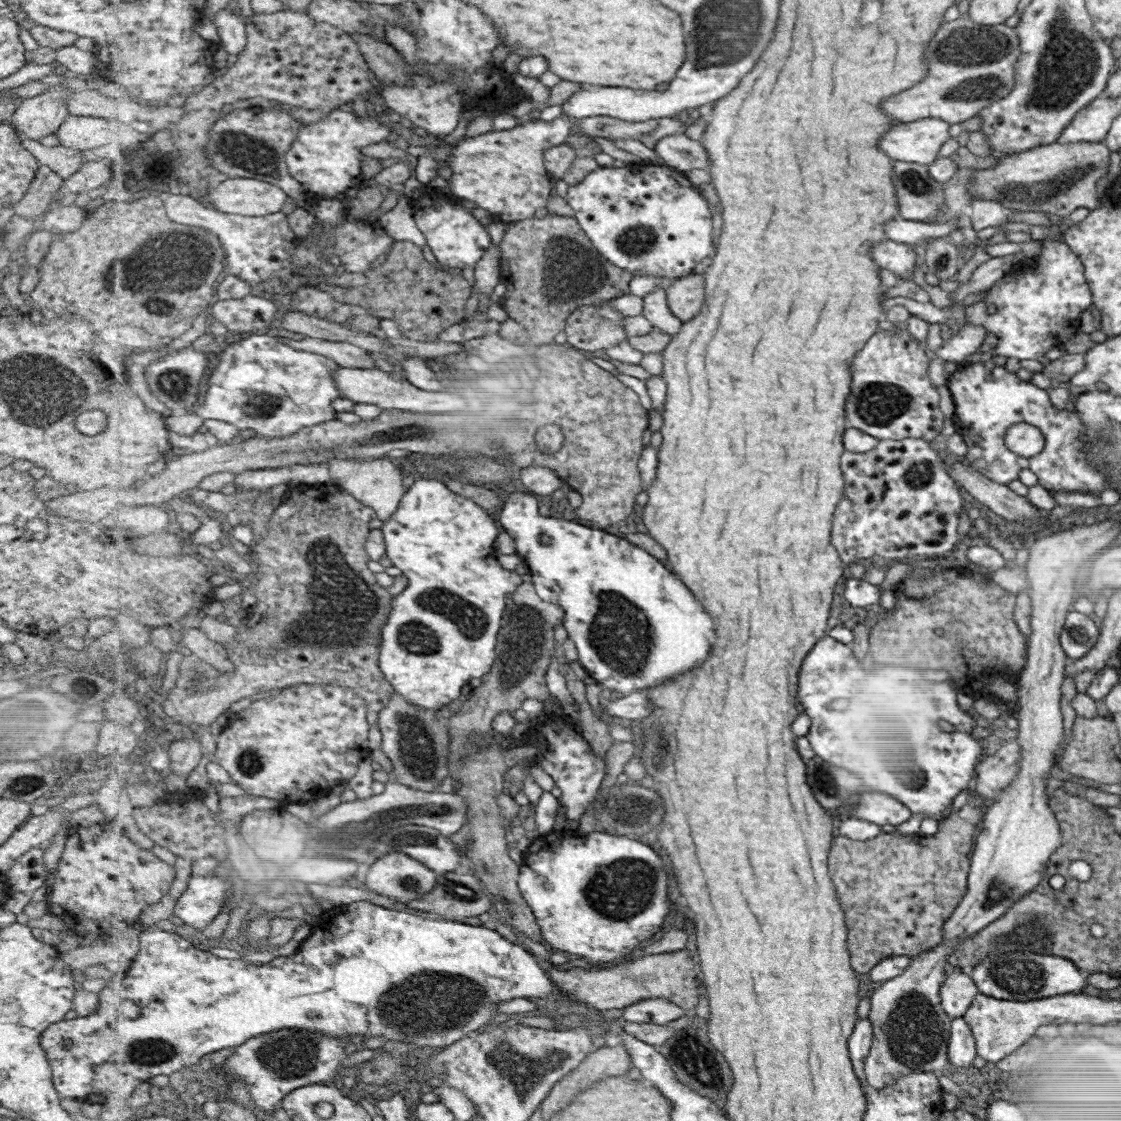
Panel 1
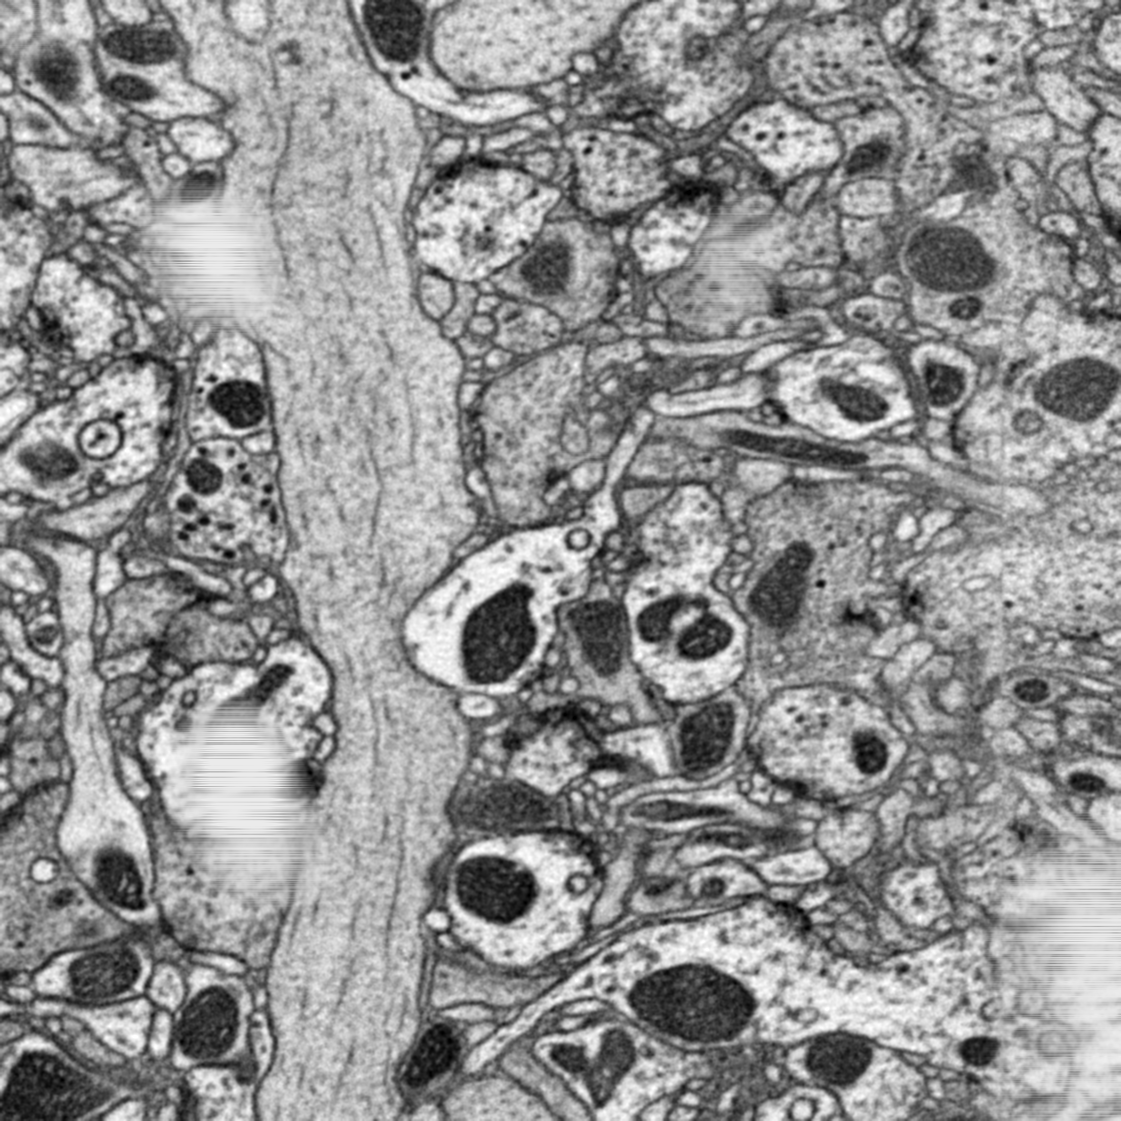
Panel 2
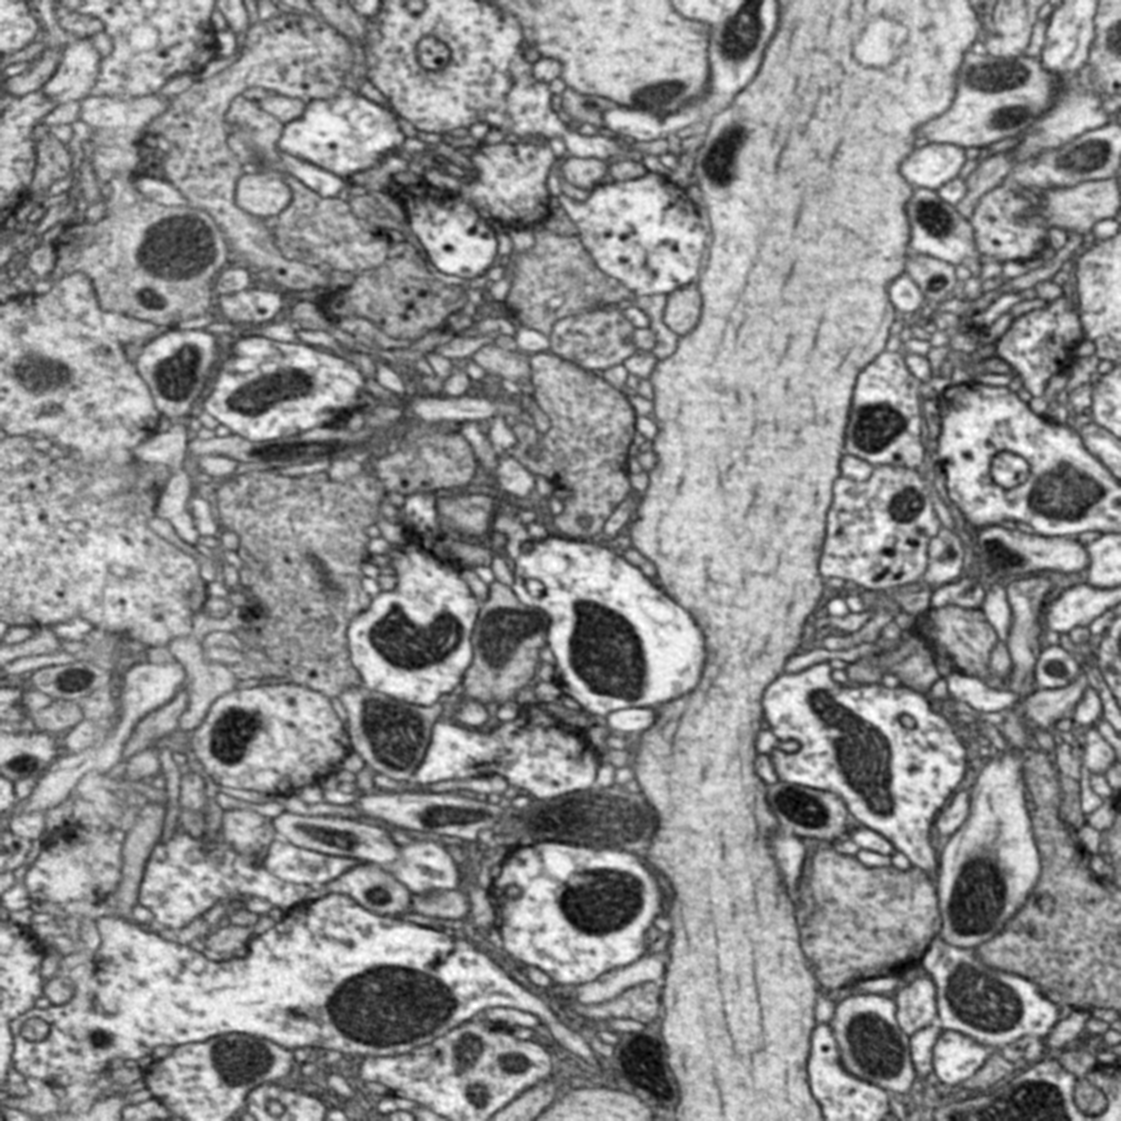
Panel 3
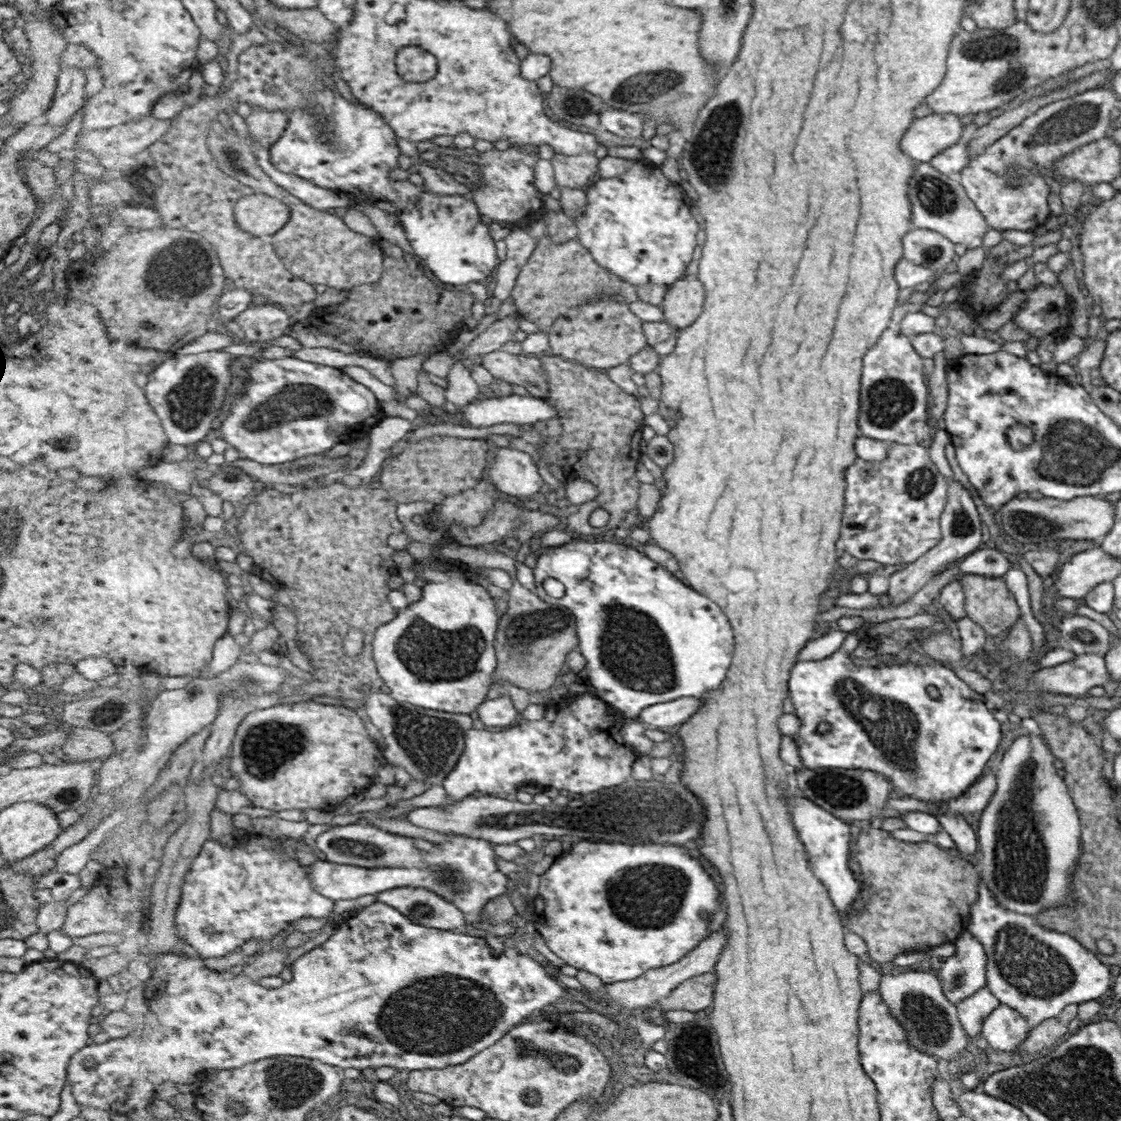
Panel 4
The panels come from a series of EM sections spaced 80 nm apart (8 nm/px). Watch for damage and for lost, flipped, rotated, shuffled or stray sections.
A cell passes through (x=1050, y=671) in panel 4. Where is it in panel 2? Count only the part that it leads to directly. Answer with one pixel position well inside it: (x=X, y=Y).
(x=10, y=627)

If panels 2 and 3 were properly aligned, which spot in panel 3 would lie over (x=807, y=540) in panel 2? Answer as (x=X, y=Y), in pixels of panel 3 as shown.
(x=302, y=538)

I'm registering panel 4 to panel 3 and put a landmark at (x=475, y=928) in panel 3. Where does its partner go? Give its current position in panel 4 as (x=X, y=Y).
(x=521, y=932)

